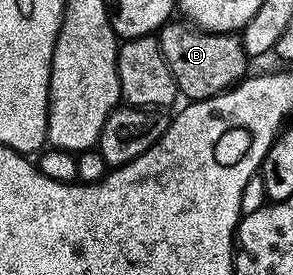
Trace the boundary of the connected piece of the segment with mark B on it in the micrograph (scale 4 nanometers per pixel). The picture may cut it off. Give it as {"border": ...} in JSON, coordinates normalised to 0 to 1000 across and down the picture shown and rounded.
{"border":[[[580,76],[549,102],[543,153],[556,207],[604,298],[608,335],[635,364],[669,367],[758,345],[785,316],[805,316],[826,287],[840,284],[836,171],[805,124],[689,113],[662,105],[642,80],[604,80]]]}

